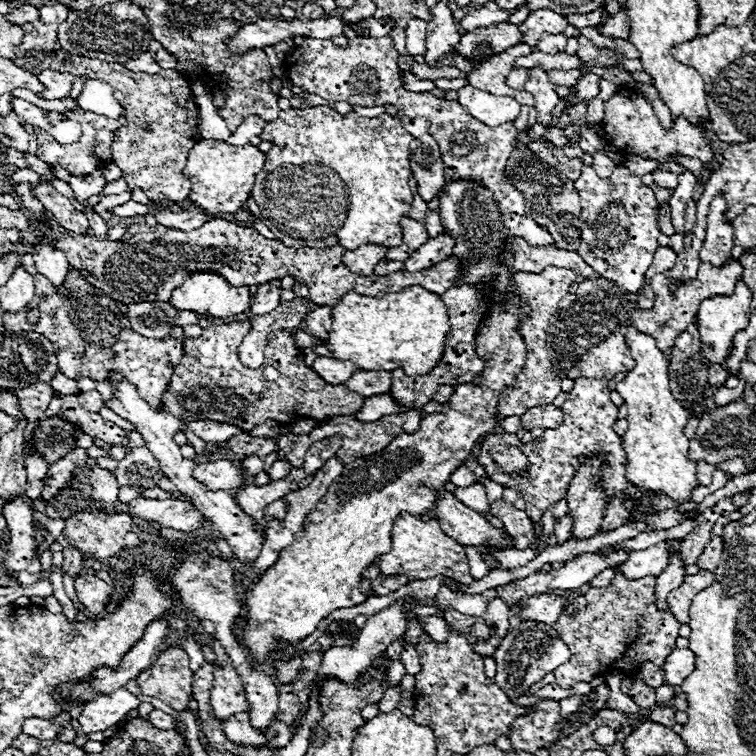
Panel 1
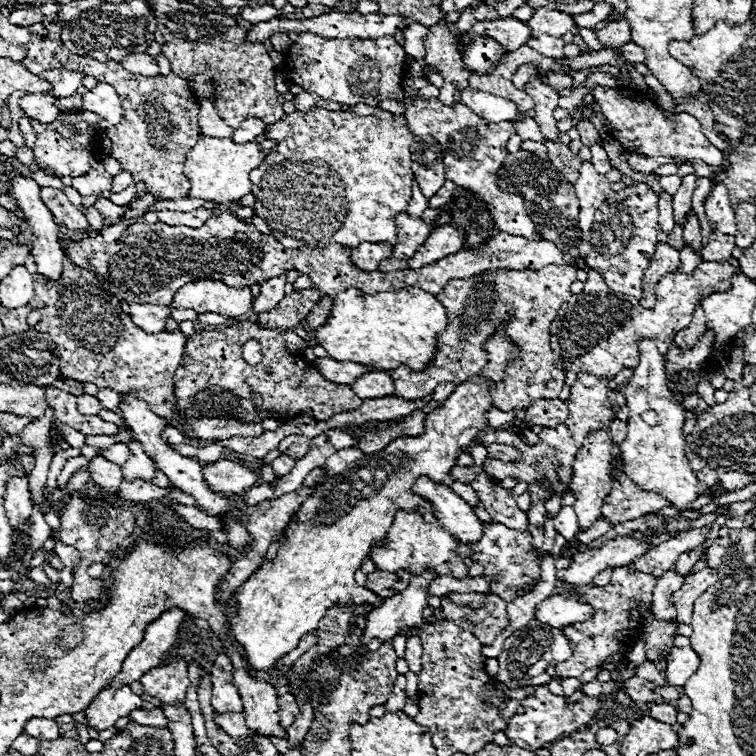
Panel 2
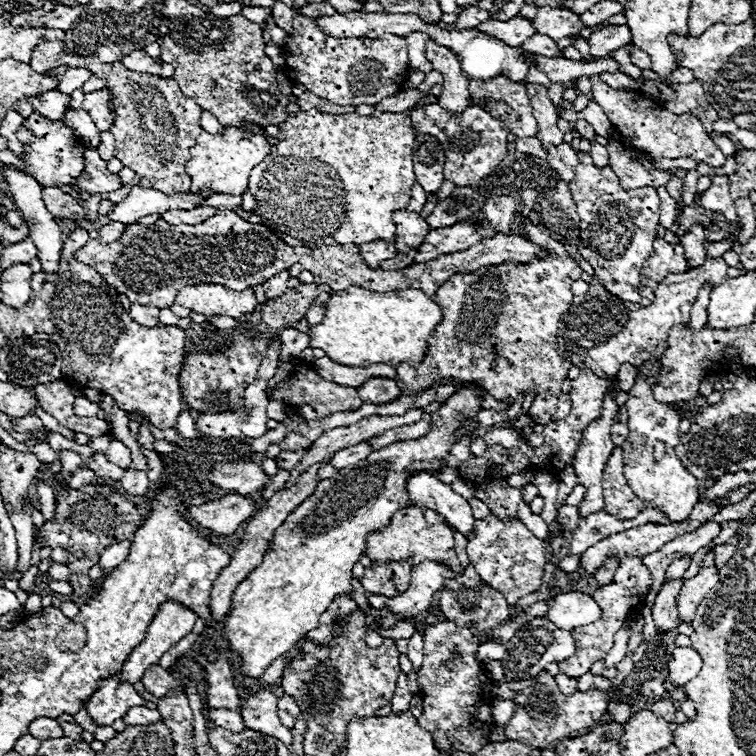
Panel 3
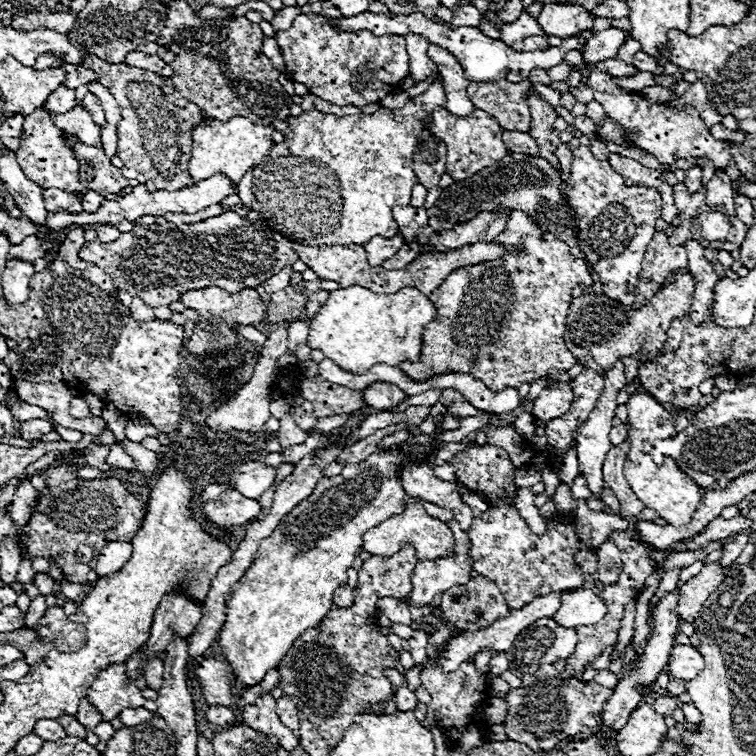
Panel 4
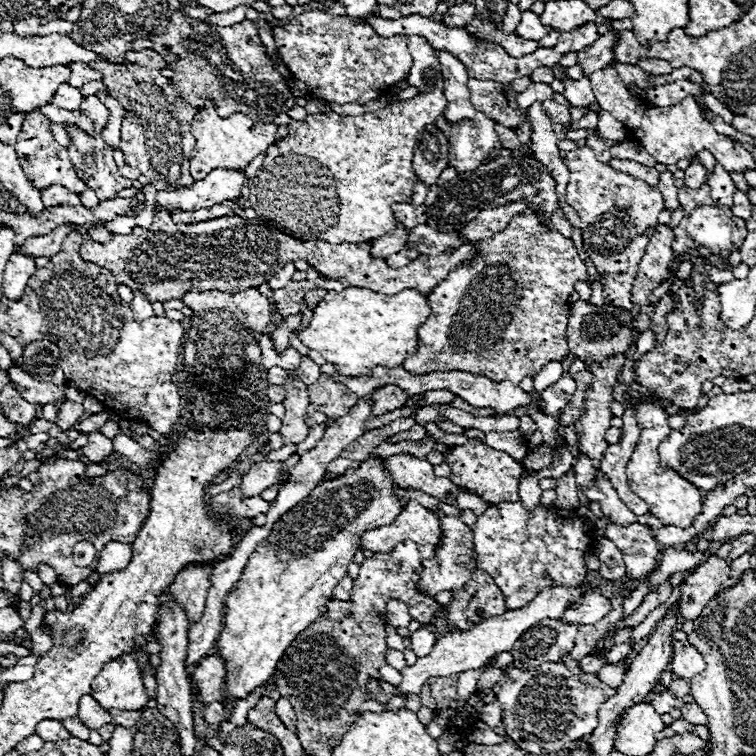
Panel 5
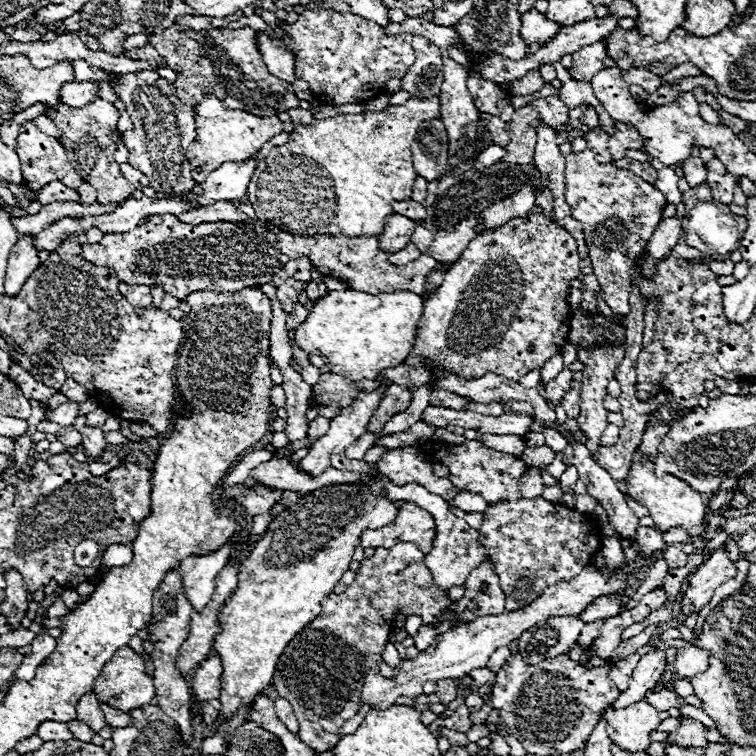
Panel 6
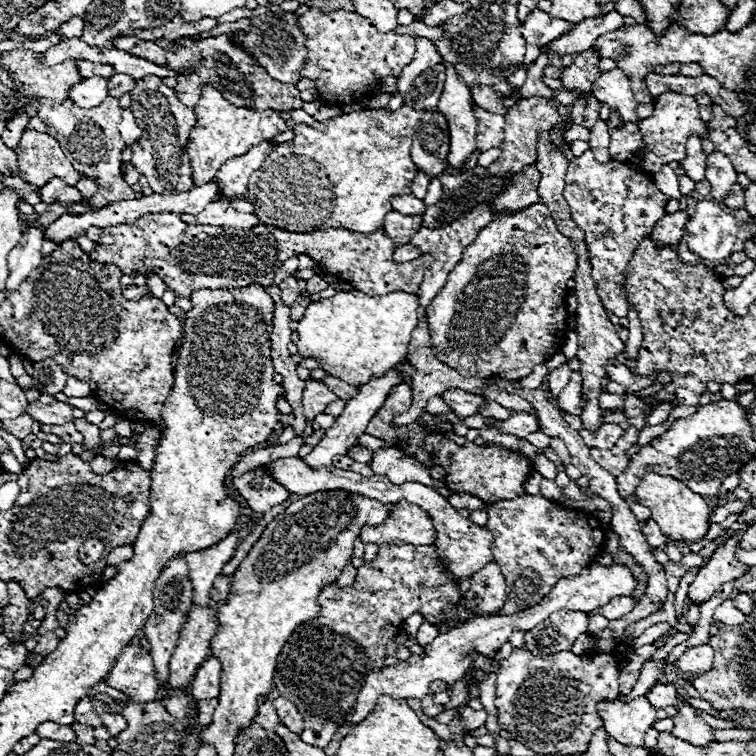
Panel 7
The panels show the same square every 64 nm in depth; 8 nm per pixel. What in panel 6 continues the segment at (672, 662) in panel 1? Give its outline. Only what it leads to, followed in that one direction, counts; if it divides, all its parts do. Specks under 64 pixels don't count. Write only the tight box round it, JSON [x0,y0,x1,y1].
[676,644,710,678]

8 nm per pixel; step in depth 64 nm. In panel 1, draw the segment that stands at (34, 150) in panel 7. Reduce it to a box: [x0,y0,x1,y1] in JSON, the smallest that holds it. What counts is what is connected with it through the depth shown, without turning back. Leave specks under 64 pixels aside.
[36,108,126,176]

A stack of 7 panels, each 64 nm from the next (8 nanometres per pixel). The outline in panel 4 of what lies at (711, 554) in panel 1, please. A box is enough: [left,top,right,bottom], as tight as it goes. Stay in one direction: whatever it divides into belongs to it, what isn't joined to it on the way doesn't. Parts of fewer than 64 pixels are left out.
[720,534,750,568]

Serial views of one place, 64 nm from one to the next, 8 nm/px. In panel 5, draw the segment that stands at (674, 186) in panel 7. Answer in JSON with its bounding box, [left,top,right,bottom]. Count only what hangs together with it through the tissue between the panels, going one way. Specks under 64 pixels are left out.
[656,170,680,210]

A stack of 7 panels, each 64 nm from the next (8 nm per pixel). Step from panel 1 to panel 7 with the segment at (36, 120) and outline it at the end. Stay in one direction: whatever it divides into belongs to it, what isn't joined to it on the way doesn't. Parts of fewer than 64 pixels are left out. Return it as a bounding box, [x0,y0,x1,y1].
[70,76,108,108]

